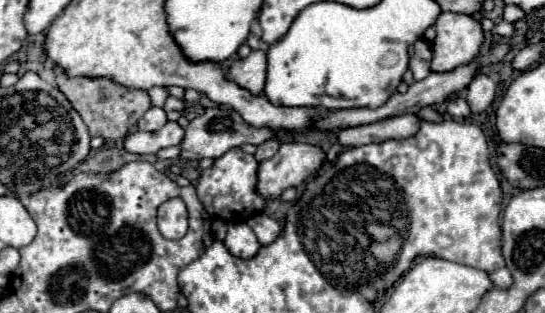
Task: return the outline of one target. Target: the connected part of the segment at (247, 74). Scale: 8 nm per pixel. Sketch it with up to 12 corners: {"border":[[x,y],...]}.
{"border":[[265,52],[237,58],[227,80],[261,94],[265,86]]}

